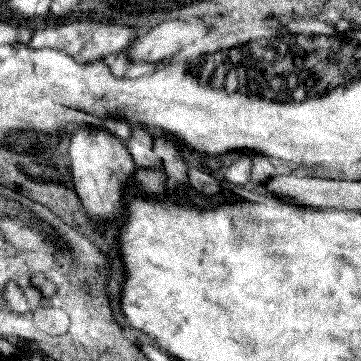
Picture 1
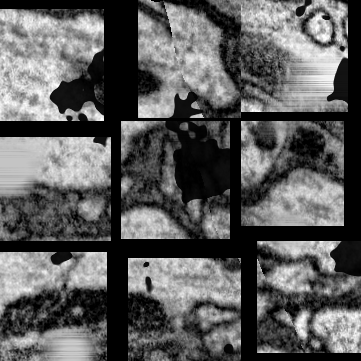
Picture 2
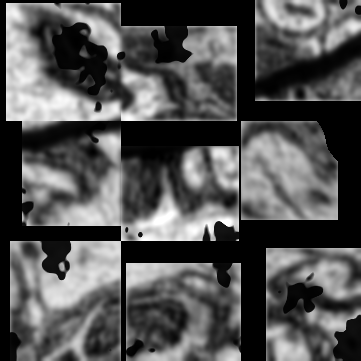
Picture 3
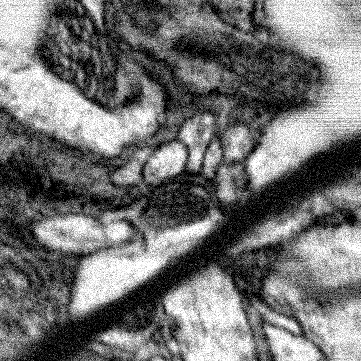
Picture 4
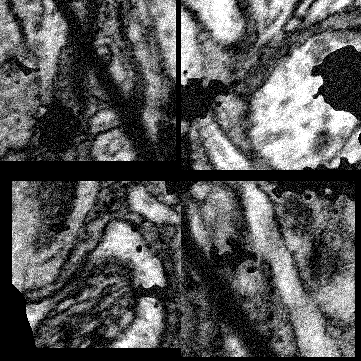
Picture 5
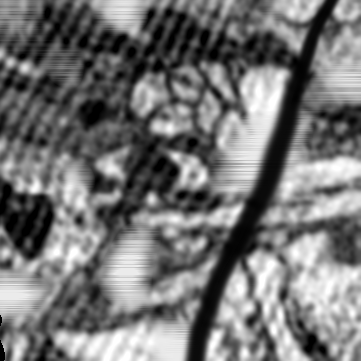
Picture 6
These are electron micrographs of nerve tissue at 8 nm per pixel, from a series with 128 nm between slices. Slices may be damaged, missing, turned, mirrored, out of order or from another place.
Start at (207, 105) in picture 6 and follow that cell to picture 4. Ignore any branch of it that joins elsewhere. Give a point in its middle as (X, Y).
(213, 156)

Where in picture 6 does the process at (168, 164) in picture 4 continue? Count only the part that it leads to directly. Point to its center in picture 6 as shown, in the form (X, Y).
(176, 121)

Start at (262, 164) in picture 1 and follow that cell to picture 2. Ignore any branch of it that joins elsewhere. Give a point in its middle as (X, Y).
(91, 210)

